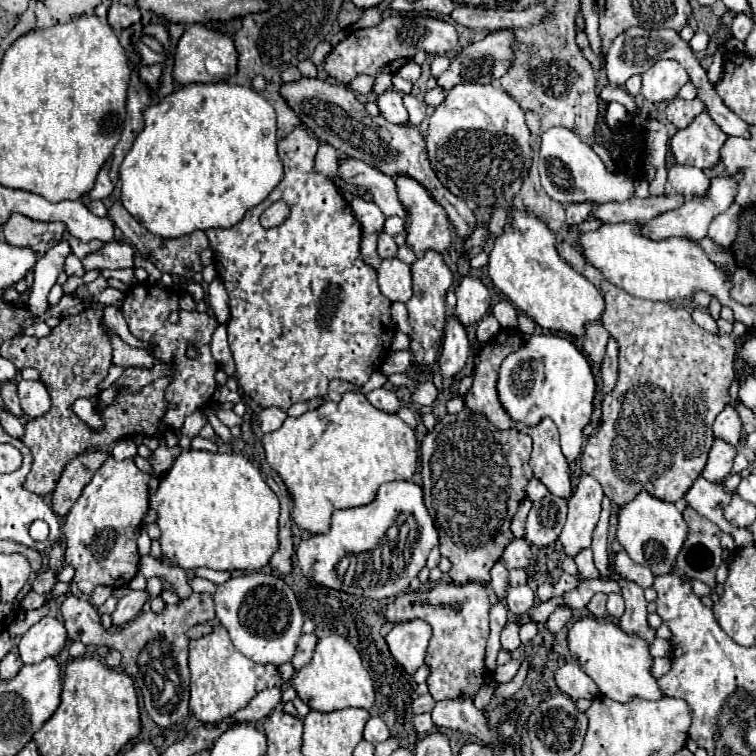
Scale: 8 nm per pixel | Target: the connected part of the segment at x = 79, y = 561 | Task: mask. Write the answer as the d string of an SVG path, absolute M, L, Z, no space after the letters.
M159 442L159 448L151 454L149 460L153 464L153 474L141 472L135 466L133 458L125 458L117 462L109 456L105 464L95 472L93 480L85 486L75 506L65 516L65 524L63 524L63 536L67 546L65 562L75 568L73 582L87 596L99 584L111 588L125 586L139 570L137 536L139 536L141 518L149 508L147 482L151 476L159 476L167 472L175 458L171 450L163 442Z

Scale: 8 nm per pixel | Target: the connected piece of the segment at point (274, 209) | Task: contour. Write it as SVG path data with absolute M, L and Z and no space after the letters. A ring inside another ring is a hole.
M277 200L261 214L261 226L263 228L281 226L287 220L287 216L289 216L289 206L283 200Z

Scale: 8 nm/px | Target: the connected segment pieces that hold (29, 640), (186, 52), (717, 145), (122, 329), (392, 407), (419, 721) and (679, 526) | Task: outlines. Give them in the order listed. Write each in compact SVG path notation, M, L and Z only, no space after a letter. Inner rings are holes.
M45 616L33 624L19 642L19 656L23 664L37 664L47 656L57 656L67 640L67 632L61 620Z
M191 24L185 30L185 34L181 36L181 40L177 44L177 52L175 52L173 78L177 82L181 82L181 84L217 82L235 74L235 72L237 72L237 50L229 36L225 36L221 32L207 30L203 24Z
M701 112L695 116L691 126L679 130L671 138L671 152L679 164L709 168L717 164L725 140L725 132L713 124L713 118L707 112Z
M105 306L105 310L103 310L103 320L105 320L105 324L107 324L113 332L117 332L117 334L121 336L121 340L127 342L129 346L133 346L133 348L143 348L143 350L151 350L149 344L137 340L137 338L129 332L127 322L125 322L125 318L123 318L123 314L121 314L121 310L119 310L117 306Z
M377 388L377 390L369 392L369 394L367 394L367 400L369 400L375 408L379 408L379 410L383 410L383 412L389 412L389 414L395 414L395 412L401 408L399 398L395 396L395 392L391 392L391 390L387 390L387 388Z
M425 712L425 714L417 714L415 720L413 720L413 726L415 726L415 730L417 730L419 736L425 736L425 734L429 734L429 732L435 728L435 724L433 724L429 712Z
M639 492L639 496L619 510L619 524L617 524L617 538L623 550L631 556L633 562L649 566L655 576L665 576L671 572L675 558L687 540L687 524L677 510L675 504L663 502L653 498L647 492Z

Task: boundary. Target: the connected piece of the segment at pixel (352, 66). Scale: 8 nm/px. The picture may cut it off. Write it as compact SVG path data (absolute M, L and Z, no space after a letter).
M395 14L383 18L373 28L363 28L351 32L343 42L339 42L331 54L325 58L325 70L329 76L333 76L339 84L349 84L359 74L377 76L381 72L397 72L403 64L407 64L419 50L425 54L445 54L457 46L457 30L453 24L431 18L431 16L419 16L419 14Z

